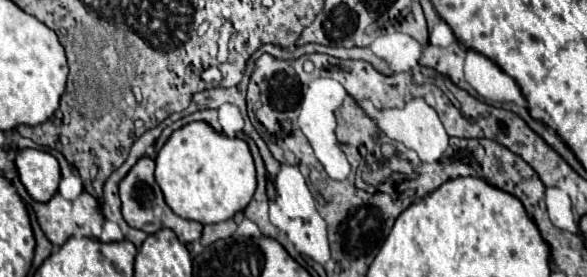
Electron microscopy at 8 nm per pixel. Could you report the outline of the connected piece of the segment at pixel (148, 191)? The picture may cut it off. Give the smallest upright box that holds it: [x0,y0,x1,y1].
[119,157,203,243]

